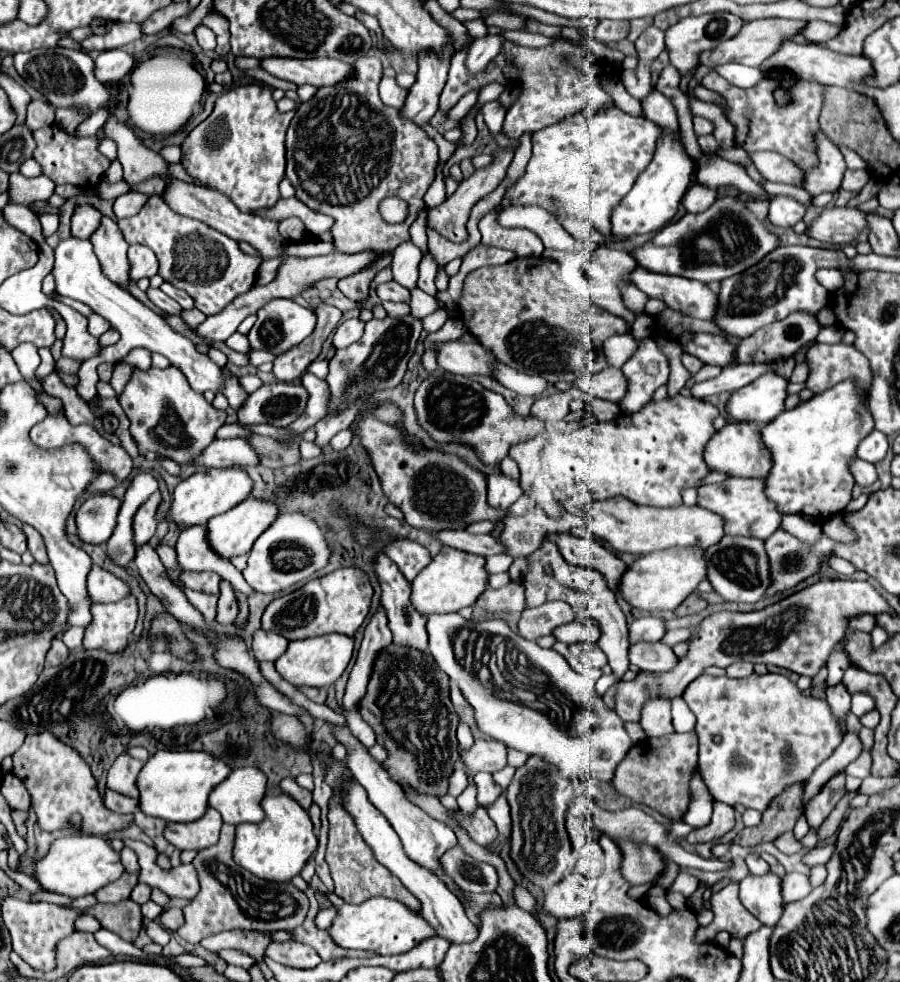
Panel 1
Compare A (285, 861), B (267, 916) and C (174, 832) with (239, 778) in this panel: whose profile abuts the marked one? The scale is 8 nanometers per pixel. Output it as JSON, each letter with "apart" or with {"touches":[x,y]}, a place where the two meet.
{"A":{"touches":[261,809]},"B":{"touches":[229,823]},"C":{"touches":[218,812]}}

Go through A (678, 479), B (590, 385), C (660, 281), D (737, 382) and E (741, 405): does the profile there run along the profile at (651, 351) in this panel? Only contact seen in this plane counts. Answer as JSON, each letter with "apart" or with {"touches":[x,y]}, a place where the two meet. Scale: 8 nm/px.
{"A":{"touches":[636,411]},"B":{"touches":[626,385]},"C":"apart","D":"apart","E":"apart"}

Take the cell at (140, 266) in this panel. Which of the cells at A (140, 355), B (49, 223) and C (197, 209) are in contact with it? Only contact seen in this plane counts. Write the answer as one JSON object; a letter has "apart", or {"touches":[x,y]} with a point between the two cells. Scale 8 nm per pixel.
{"A":"apart","B":"apart","C":"apart"}

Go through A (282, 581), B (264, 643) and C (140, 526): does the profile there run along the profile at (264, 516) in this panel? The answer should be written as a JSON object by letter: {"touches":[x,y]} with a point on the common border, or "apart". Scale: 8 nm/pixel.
{"A":{"touches":[263,532]},"B":"apart","C":"apart"}

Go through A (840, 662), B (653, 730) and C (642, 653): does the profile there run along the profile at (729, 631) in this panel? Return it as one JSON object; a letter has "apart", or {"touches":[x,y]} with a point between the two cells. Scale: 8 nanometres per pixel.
{"A":{"touches":[831,652]},"B":{"touches":[646,702]},"C":{"touches":[661,671]}}

